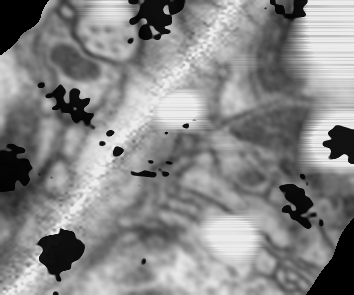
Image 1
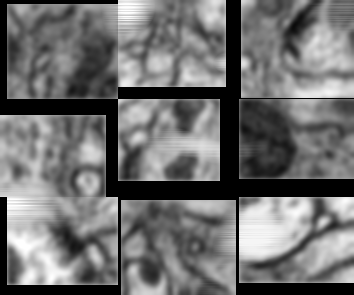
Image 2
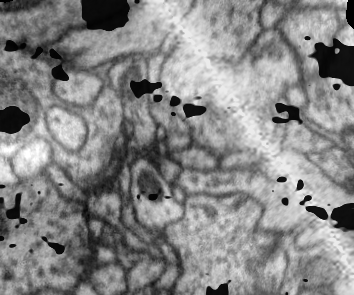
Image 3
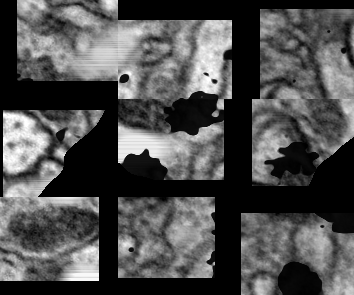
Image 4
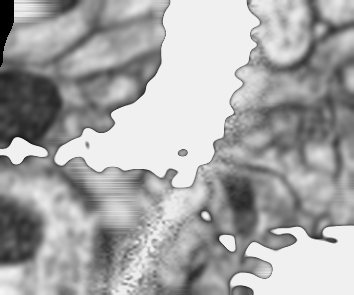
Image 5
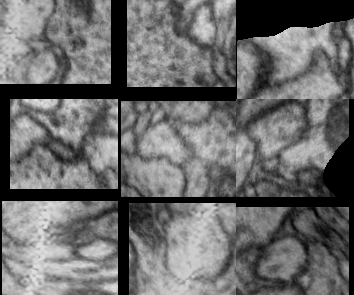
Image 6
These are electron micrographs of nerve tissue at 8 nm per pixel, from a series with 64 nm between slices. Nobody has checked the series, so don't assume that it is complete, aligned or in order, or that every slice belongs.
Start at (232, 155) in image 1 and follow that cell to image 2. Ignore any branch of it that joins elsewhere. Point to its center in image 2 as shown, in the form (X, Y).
(137, 115)

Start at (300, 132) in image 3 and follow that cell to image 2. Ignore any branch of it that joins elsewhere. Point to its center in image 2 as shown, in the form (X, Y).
(215, 60)

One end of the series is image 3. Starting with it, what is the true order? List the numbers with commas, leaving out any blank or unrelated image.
3, 6, 5, 2, 4, 1

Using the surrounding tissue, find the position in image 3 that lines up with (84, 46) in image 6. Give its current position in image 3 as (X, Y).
(200, 259)

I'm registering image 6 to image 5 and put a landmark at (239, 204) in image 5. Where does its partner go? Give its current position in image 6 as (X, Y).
(83, 10)

